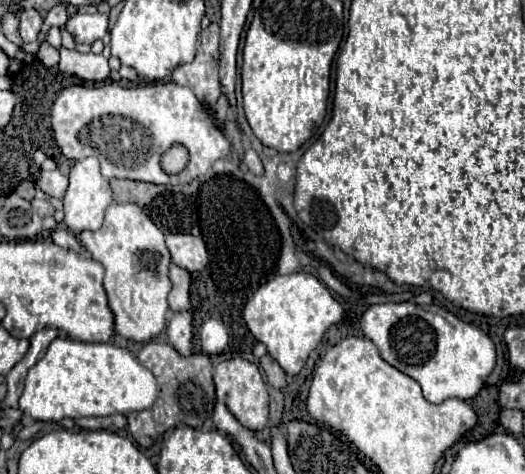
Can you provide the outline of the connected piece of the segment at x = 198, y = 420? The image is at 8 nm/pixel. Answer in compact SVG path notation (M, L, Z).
M148 343L140 349L138 361L152 369L158 381L158 399L156 405L146 411L136 411L128 415L128 429L140 447L152 447L158 435L176 425L184 423L188 427L200 427L206 417L210 417L212 401L214 401L214 383L212 383L212 359L204 353L194 355L192 359L184 359L178 351L168 343Z

